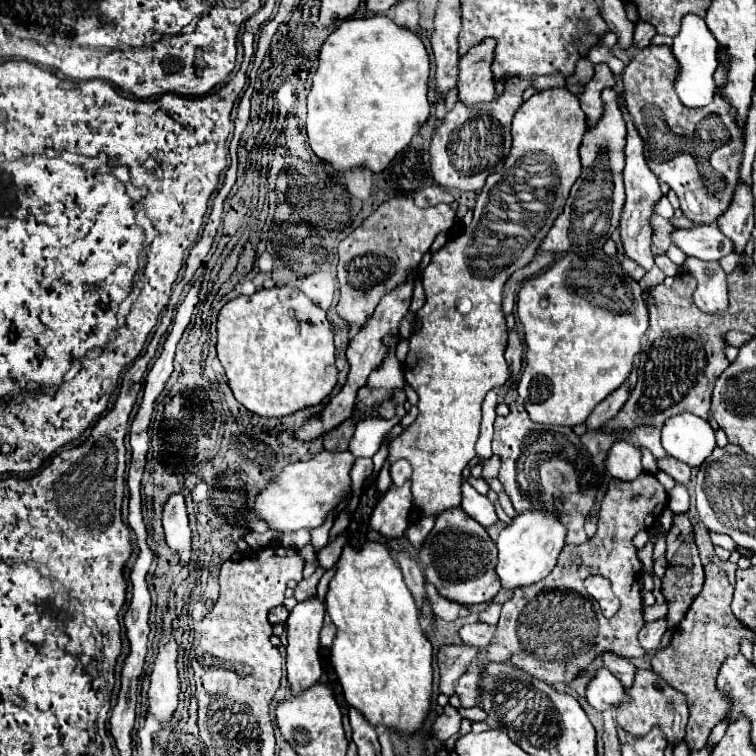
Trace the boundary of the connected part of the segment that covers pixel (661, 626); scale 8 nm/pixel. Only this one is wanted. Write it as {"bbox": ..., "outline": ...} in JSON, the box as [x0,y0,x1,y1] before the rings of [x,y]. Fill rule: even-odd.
{"bbox":[638,618,666,652],"outline":[[[660,618],[656,622],[650,622],[650,624],[644,624],[644,628],[638,632],[638,642],[646,652],[658,650],[660,648],[660,638],[662,638],[664,632],[666,632],[666,620],[664,618]]]}

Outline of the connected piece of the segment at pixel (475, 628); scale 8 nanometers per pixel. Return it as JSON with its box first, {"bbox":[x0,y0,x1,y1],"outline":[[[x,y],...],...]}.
{"bbox":[458,622,494,650],"outline":[[[474,622],[474,624],[464,624],[460,630],[458,630],[458,636],[464,644],[470,644],[470,646],[476,646],[480,650],[484,650],[492,636],[494,636],[494,626],[490,624],[484,624],[484,622]]]}

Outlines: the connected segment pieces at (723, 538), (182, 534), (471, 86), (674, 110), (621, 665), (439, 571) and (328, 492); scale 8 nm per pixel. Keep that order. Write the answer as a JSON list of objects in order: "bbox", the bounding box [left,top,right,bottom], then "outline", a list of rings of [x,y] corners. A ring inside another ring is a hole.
[{"bbox":[710,532,736,550],"outline":[[[710,532],[710,540],[712,540],[712,544],[714,544],[714,546],[722,546],[722,548],[726,548],[726,550],[734,550],[734,548],[736,548],[736,544],[732,542],[732,538],[730,538],[730,536],[726,536],[726,534]]]},{"bbox":[164,494,192,554],"outline":[[[174,494],[164,504],[164,532],[166,532],[166,544],[182,554],[192,550],[192,534],[188,524],[188,512],[184,506],[184,496]]]},{"bbox":[460,38,496,104],"outline":[[[494,38],[482,40],[482,44],[470,48],[460,56],[460,100],[464,104],[490,102],[496,96],[492,62],[494,62]]]},{"bbox":[622,46,742,224],"outline":[[[646,46],[634,54],[630,64],[624,68],[622,76],[622,92],[626,108],[630,110],[638,132],[646,142],[646,160],[650,170],[658,176],[660,182],[666,182],[676,196],[680,198],[680,208],[686,218],[696,224],[714,224],[716,218],[730,206],[734,188],[738,184],[738,168],[742,160],[742,132],[734,122],[734,110],[728,102],[724,102],[718,94],[714,102],[706,108],[686,108],[680,106],[680,100],[674,92],[674,76],[678,72],[678,64],[668,46]]]},{"bbox":[600,652,638,686],"outline":[[[604,652],[600,658],[602,658],[604,666],[606,666],[624,686],[630,686],[630,684],[634,682],[634,674],[636,674],[638,668],[632,664],[632,660],[620,658],[620,656],[608,654],[608,652]]]},{"bbox":[418,506,500,606],"outline":[[[460,506],[450,508],[450,512],[442,512],[442,516],[436,518],[434,528],[422,542],[418,558],[424,564],[426,582],[434,584],[438,594],[448,600],[470,606],[490,602],[500,592],[498,576],[494,574],[498,560],[496,544],[488,536],[486,528],[470,518]]]},{"bbox":[256,452,352,534],"outline":[[[320,452],[312,460],[288,464],[278,478],[256,498],[256,514],[282,534],[300,528],[318,528],[324,524],[330,510],[334,510],[352,490],[352,454],[350,452]]]}]

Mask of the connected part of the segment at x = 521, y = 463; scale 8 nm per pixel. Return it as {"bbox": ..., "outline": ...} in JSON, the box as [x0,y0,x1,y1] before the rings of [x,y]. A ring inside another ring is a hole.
{"bbox":[492,402,668,544],"outline":[[[512,402],[510,414],[504,418],[496,418],[492,452],[498,454],[502,460],[498,478],[504,484],[504,490],[514,504],[514,510],[518,514],[526,510],[538,510],[538,502],[542,502],[548,512],[556,514],[562,520],[566,528],[566,544],[582,544],[588,540],[584,532],[584,520],[594,506],[596,488],[600,486],[600,480],[606,472],[606,456],[612,444],[620,440],[636,448],[648,448],[654,458],[668,456],[660,444],[660,430],[654,426],[632,428],[626,432],[598,430],[586,432],[584,436],[576,436],[572,428],[546,428],[542,424],[534,424],[522,402]]]}

